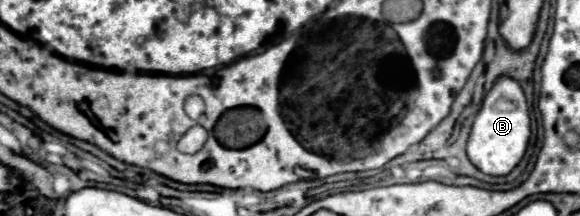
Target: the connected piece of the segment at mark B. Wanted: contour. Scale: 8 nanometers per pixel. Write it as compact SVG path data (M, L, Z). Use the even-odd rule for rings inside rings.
M500 75L492 89L486 93L482 107L474 119L468 137L468 159L488 175L508 175L524 157L530 139L530 115L528 103L520 83L510 75Z

